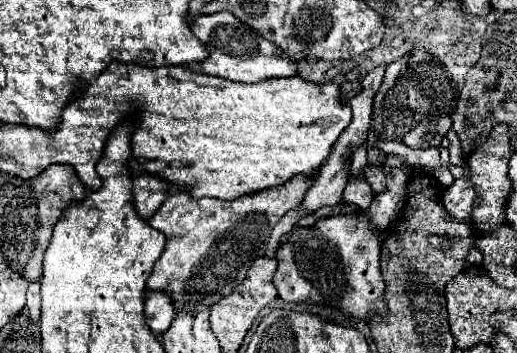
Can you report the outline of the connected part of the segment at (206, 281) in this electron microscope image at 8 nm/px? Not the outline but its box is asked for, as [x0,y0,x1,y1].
[147,172,319,312]

